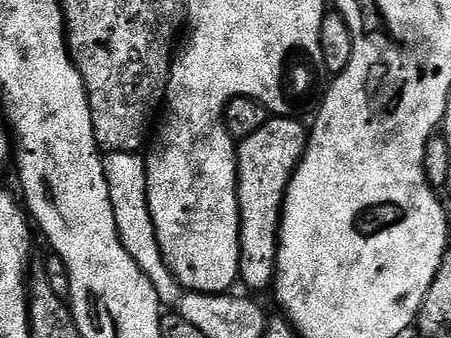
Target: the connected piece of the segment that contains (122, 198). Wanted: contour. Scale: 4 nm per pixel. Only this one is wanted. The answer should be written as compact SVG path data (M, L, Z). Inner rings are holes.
M110 152L104 157L104 161L107 190L111 194L111 210L115 210L115 226L119 230L119 242L123 242L123 250L127 250L127 254L131 254L131 258L135 258L135 266L139 266L139 270L143 270L143 274L147 274L151 286L155 286L155 290L159 294L162 305L176 305L183 295L183 289L171 274L171 270L161 253L159 238L155 234L155 222L151 218L151 210L147 202L145 156L136 152Z

